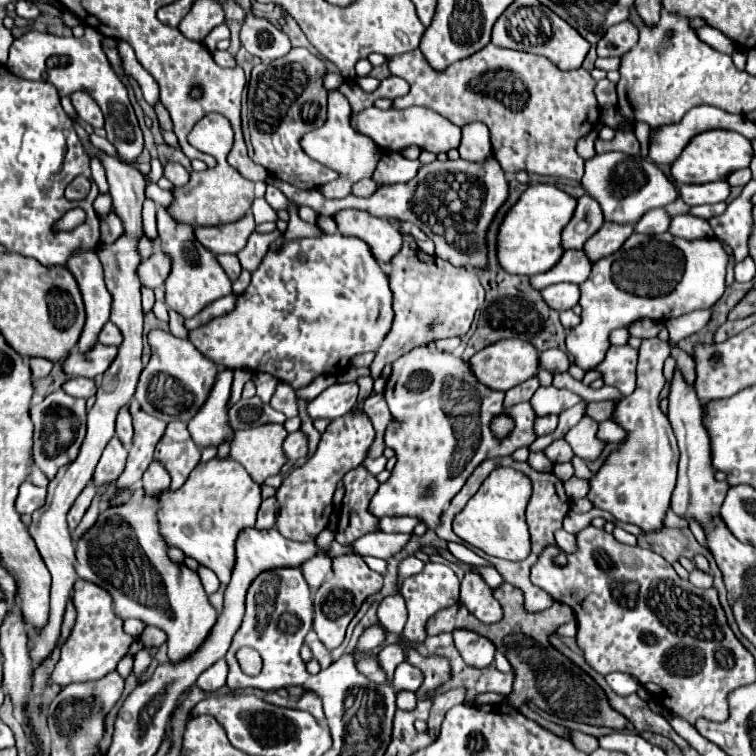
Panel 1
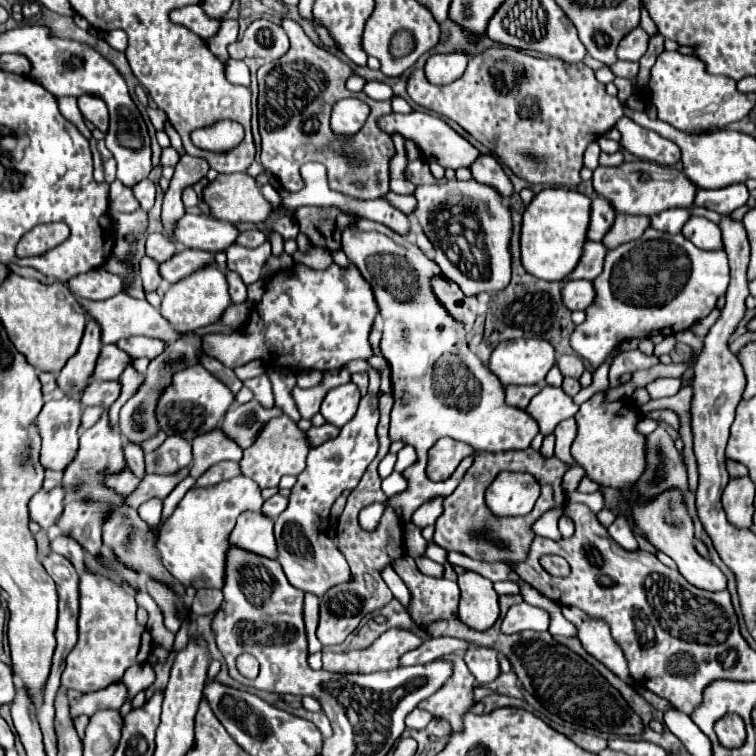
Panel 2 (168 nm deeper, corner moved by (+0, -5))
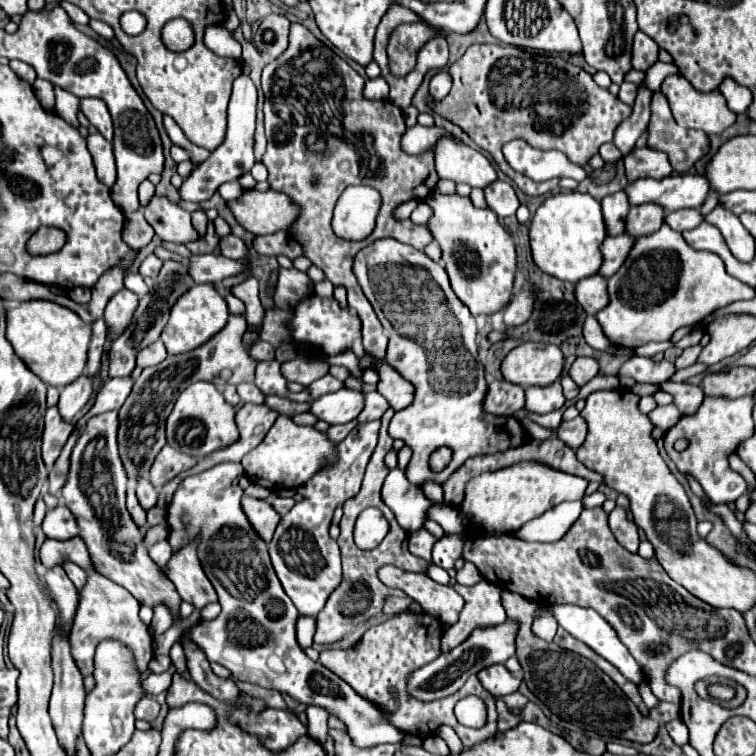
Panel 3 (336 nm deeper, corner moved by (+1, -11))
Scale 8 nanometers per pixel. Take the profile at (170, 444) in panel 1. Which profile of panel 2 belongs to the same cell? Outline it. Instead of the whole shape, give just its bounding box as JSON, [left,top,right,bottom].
[146,437,192,473]

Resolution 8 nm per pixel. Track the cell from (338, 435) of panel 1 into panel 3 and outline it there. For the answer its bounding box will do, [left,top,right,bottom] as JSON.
[269,419,379,615]

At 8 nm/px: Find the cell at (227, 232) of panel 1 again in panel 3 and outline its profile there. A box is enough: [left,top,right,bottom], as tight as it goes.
[143,197,199,245]

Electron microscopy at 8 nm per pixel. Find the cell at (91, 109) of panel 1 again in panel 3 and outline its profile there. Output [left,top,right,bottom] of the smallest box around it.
[81,99,113,141]

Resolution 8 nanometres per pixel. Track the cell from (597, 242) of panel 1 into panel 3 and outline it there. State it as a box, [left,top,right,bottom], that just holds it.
[625,203,665,239]

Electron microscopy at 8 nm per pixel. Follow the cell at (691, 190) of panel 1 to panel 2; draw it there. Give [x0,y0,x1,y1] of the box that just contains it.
[694,183,750,215]

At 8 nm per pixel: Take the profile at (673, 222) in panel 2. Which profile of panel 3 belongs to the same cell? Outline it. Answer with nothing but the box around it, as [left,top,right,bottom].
[665,209,703,233]

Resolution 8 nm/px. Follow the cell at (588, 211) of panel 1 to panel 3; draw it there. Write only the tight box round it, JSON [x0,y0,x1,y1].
[601,191,629,235]

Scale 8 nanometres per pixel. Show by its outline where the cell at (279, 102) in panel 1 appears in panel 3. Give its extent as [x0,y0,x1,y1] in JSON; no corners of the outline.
[253,23,439,385]

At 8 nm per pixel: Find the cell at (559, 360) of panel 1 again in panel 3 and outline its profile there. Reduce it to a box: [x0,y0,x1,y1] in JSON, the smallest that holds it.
[569,357,599,387]

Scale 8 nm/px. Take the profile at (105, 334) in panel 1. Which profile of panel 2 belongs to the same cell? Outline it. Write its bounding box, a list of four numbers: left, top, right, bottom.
[118,337,166,359]

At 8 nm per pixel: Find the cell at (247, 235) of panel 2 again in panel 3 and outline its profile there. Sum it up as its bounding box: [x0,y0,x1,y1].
[221,235,249,259]

